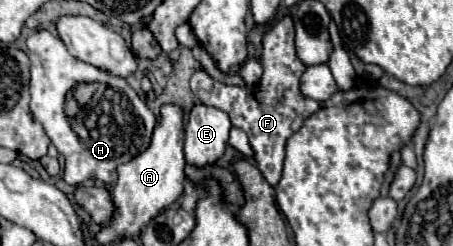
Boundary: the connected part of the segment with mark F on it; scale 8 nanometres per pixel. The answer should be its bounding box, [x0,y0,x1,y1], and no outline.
[191,17,319,187]

